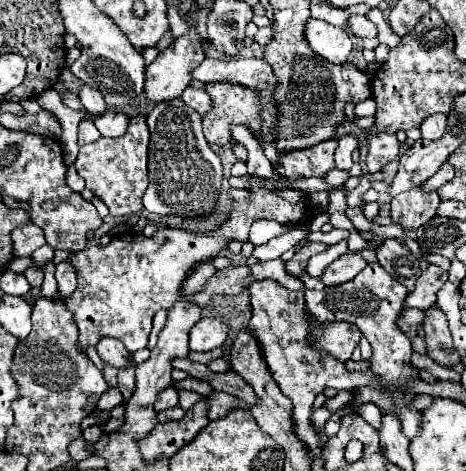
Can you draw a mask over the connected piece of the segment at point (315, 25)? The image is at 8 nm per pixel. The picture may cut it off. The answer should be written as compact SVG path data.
M311 18L307 22L307 42L315 54L327 58L333 64L345 64L351 52L351 38L343 28L331 26L323 20Z

